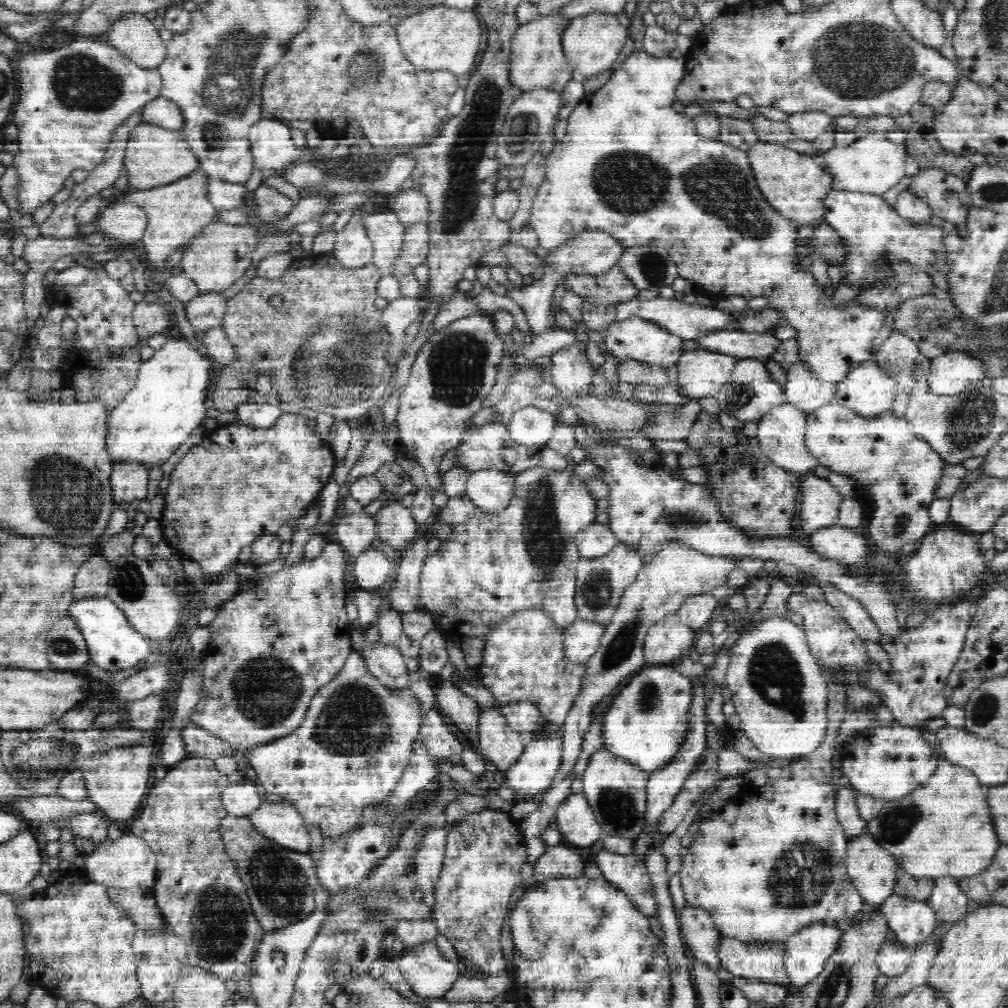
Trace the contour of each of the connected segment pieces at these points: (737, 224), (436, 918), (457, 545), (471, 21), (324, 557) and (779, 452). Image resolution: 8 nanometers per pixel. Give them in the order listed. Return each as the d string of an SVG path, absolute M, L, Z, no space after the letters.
M643 48L630 54L622 63L618 70L614 70L610 79L601 88L589 94L585 100L581 101L572 110L564 130L563 141L555 142L554 148L545 160L545 177L542 186L538 190L533 199L532 210L529 222L536 229L539 244L544 248L554 248L564 244L564 240L578 230L584 228L596 228L605 230L615 236L623 247L636 246L636 244L658 244L668 249L673 261L677 264L680 276L692 282L694 291L702 295L710 297L712 300L728 298L730 296L744 297L748 302L752 298L766 298L769 304L768 308L776 310L778 314L788 322L788 325L796 330L796 338L799 349L800 362L804 364L816 378L823 381L830 381L838 384L842 381L850 368L858 362L874 361L876 351L874 342L878 332L885 322L883 312L878 311L876 307L870 307L870 304L864 303L864 300L855 298L854 300L846 300L846 302L834 302L834 298L826 290L828 288L828 280L819 280L812 272L809 250L800 246L798 240L798 228L802 224L796 222L794 218L788 218L787 215L780 214L767 198L762 190L757 186L757 180L753 173L747 152L736 148L732 144L713 139L705 139L700 137L690 117L685 114L679 114L672 108L672 90L676 86L676 82L681 78L685 68L685 56L674 58L670 54L656 55L648 54Z
M486 807L478 812L466 812L447 832L444 862L433 888L434 908L429 910L430 919L437 925L440 936L446 936L451 941L461 965L474 960L488 976L502 974L505 970L500 934L504 922L508 922L507 918L512 913L509 908L510 898L523 880L520 876L520 868L527 862L528 839L523 830L521 821L515 820L510 812L504 810L490 810Z
M530 466L525 467L515 474L515 491L510 498L510 502L500 512L486 512L478 509L472 518L460 524L451 525L452 533L448 540L441 543L440 548L432 555L425 559L420 581L420 610L423 612L431 612L439 619L440 629L443 631L447 640L461 640L462 637L480 637L486 640L486 632L488 632L488 624L492 622L497 615L508 614L509 611L520 610L520 608L528 606L544 606L547 610L555 615L555 621L560 626L567 627L576 620L576 563L580 560L579 552L574 546L576 533L582 530L586 525L596 522L596 514L599 511L599 500L596 499L590 490L588 484L580 476L576 476L574 471L560 470L559 467L552 466Z
M430 6L408 15L395 26L396 38L404 57L416 68L426 70L451 70L456 76L465 75L476 62L476 52L480 52L480 32L483 28L475 9L460 10L453 6Z
M327 539L324 548L316 558L303 558L294 565L282 567L281 570L270 572L269 574L260 572L258 570L259 566L251 560L246 563L238 562L235 565L236 576L238 576L236 592L230 598L222 601L222 604L214 607L216 616L214 616L214 620L210 625L207 626L210 631L210 638L203 655L204 659L202 660L204 664L204 670L202 670L202 689L206 692L207 696L196 702L190 716L190 723L228 742L236 752L242 752L243 754L247 750L255 749L258 745L282 738L300 726L312 695L316 694L316 690L320 686L324 686L324 683L332 680L336 676L336 672L340 670L342 664L344 664L344 660L346 660L346 657L352 651L351 642L348 641L348 638L351 637L351 632L354 627L348 623L345 613L348 594L346 587L346 568L348 568L348 562L350 562L351 558L339 541Z
M786 402L769 410L757 424L757 436L760 440L762 451L768 455L770 460L781 466L782 469L802 476L813 472L815 466L819 465L817 458L810 455L805 444L805 428L807 424L807 413L802 409Z

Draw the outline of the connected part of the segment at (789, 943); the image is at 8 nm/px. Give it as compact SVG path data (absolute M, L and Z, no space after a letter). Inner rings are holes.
M816 920L784 936L784 970L792 985L802 987L816 978L836 948L838 931L829 921Z

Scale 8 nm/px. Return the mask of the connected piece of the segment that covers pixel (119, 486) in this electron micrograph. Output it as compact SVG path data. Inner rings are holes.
M135 458L112 459L111 487L116 508L119 501L147 500L149 469L150 465Z

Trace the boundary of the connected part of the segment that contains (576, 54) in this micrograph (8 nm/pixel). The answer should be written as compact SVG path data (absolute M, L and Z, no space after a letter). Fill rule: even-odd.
M592 13L573 17L563 34L563 49L569 67L585 79L598 76L612 67L626 44L627 34L616 15Z

